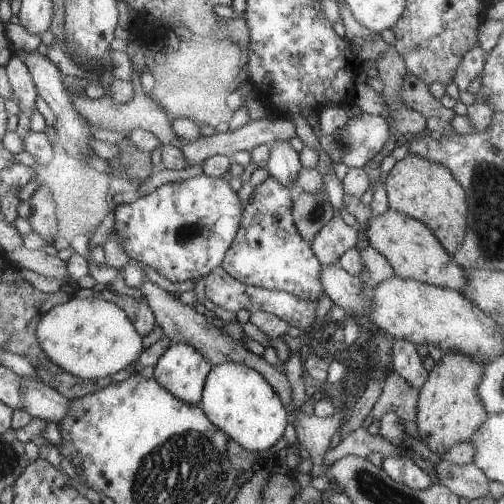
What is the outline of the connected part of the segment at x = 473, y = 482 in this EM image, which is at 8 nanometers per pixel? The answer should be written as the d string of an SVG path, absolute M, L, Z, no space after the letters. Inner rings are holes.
M442 458L432 464L439 484L449 488L456 496L472 500L490 495L488 478L473 462L459 465Z

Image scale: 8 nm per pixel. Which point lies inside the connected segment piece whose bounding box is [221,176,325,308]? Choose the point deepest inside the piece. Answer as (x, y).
(268, 251)

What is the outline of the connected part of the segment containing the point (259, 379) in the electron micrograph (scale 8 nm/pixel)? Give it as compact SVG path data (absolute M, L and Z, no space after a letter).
M226 361L207 374L200 404L210 422L248 452L259 453L283 437L287 410L266 379L243 363Z

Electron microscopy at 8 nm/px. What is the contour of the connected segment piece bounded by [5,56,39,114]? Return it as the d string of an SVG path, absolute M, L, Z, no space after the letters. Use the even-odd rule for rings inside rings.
M13 56L5 66L10 86L13 90L13 98L16 99L21 111L25 113L36 112L36 98L38 98L32 75L22 62L21 58Z

